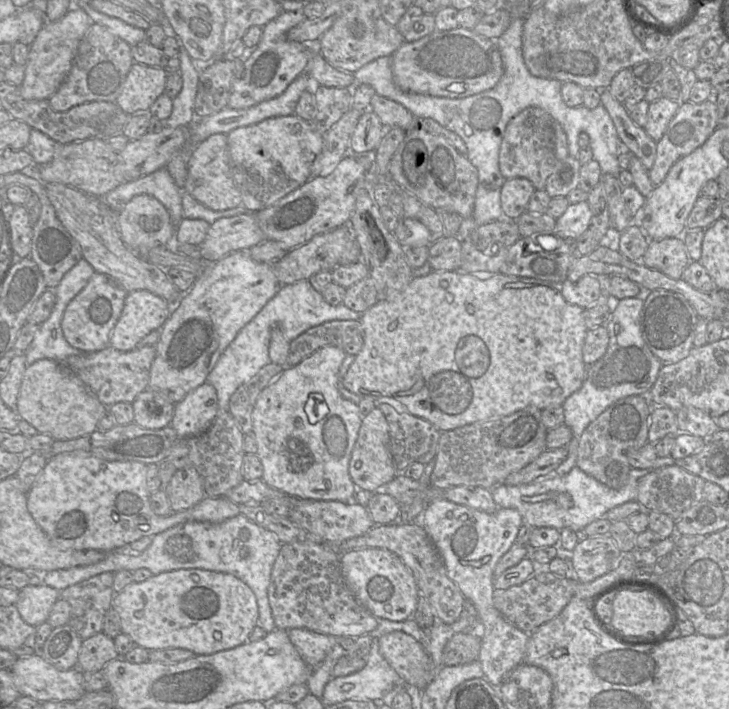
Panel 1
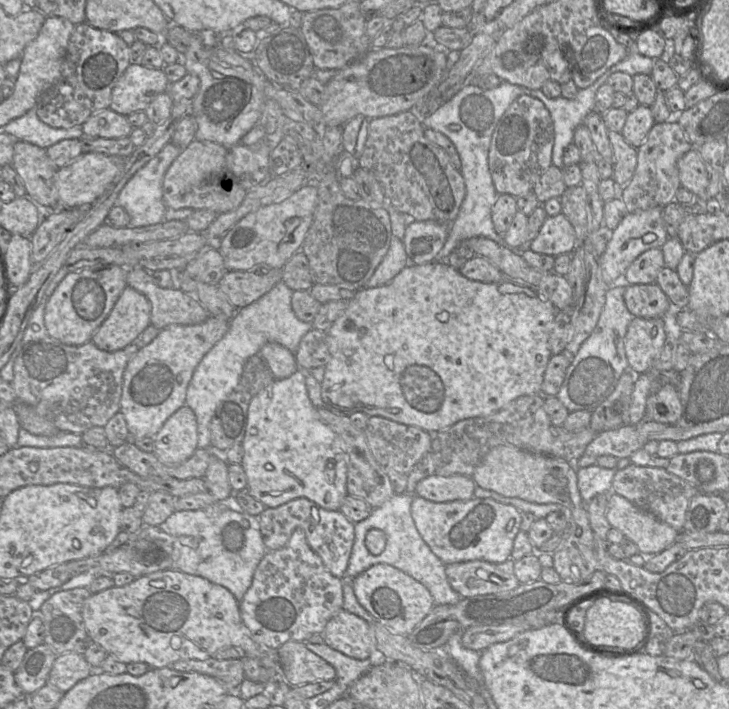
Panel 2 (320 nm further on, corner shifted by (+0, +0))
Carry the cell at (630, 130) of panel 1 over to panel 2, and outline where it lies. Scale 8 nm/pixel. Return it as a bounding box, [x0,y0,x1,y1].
[607,130,637,188]

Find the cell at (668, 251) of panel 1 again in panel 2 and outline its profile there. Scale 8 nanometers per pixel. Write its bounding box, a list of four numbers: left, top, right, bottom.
[622,249,666,284]

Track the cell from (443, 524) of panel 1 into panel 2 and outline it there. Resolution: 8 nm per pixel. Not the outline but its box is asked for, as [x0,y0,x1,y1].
[411,495,522,565]

